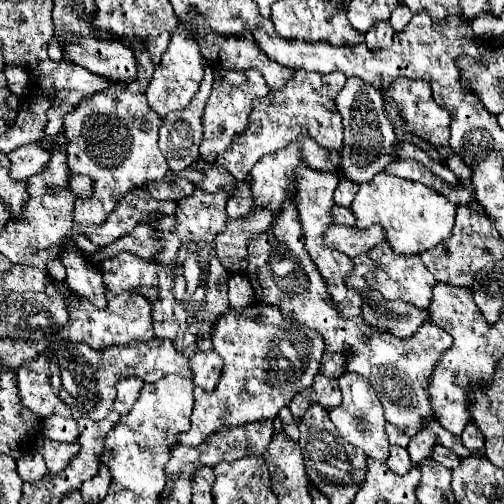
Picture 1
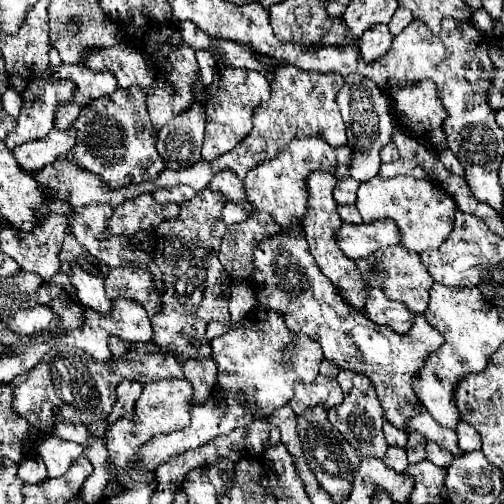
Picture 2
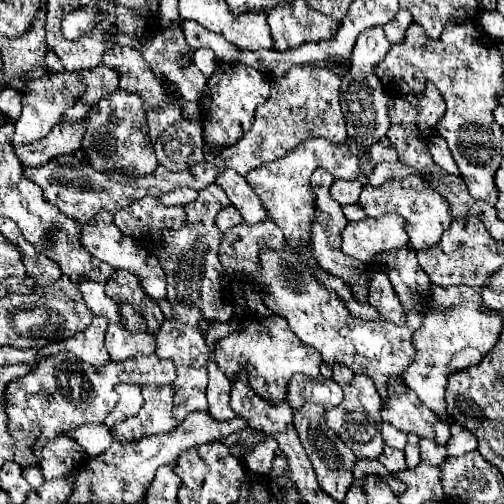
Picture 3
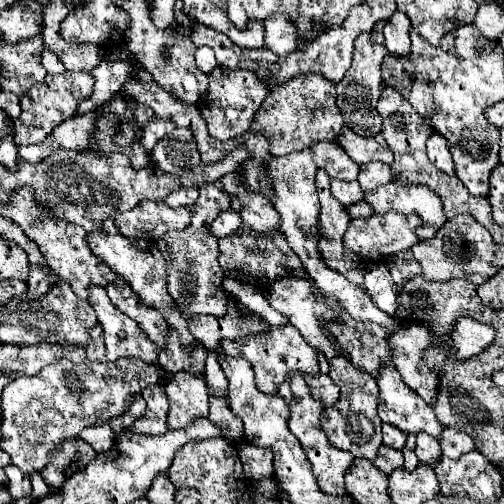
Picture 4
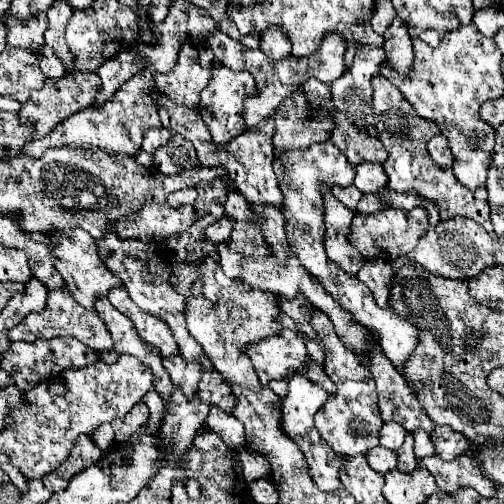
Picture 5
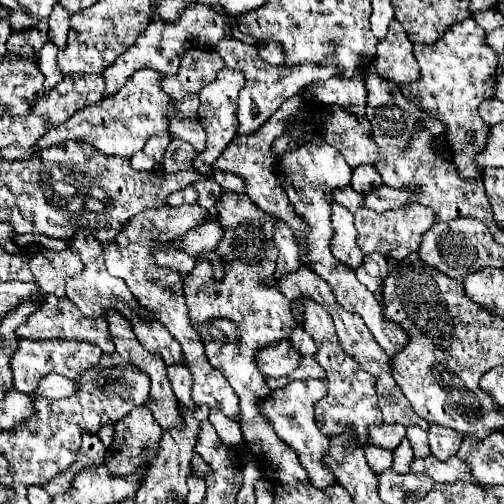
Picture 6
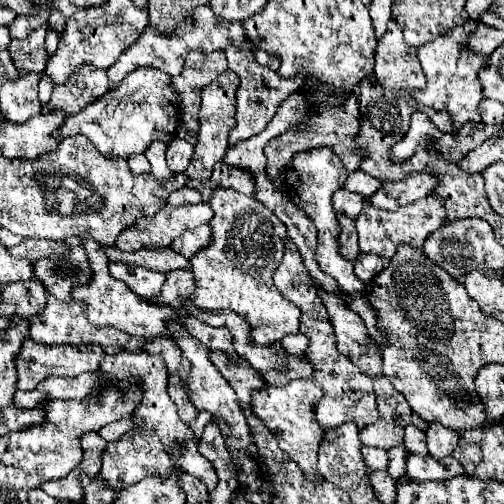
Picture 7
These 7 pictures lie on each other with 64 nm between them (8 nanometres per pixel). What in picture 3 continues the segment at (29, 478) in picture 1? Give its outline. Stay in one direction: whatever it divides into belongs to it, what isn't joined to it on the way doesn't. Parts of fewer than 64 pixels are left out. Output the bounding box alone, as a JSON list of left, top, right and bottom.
[22,466,44,490]

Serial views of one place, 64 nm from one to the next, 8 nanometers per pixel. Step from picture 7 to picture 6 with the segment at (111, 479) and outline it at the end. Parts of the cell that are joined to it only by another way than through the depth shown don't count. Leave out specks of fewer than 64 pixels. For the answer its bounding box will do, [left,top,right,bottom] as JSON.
[104,406,162,476]

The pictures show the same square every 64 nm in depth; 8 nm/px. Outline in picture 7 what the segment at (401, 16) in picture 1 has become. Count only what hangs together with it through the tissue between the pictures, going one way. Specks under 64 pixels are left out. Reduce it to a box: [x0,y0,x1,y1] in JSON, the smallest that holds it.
[374,20,426,90]

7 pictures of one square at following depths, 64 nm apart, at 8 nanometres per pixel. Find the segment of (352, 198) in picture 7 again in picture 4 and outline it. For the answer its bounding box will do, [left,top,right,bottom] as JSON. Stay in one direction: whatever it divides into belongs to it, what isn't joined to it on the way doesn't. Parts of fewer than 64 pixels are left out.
[332,180,364,208]

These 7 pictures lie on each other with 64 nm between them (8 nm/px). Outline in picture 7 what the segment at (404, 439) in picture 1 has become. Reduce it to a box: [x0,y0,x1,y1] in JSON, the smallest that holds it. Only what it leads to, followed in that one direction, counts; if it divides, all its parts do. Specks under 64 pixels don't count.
[360,420,404,448]

